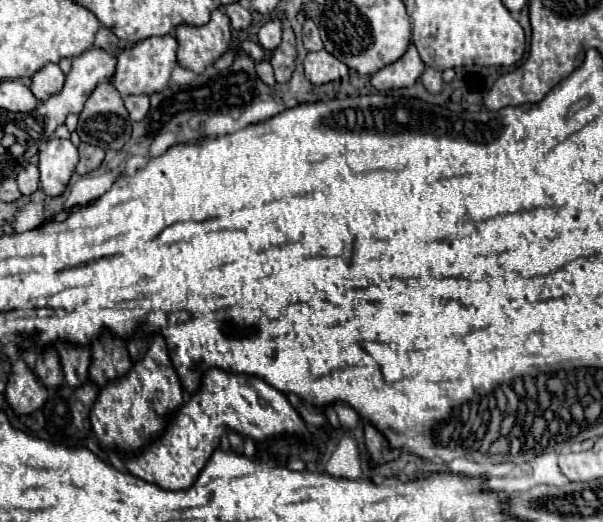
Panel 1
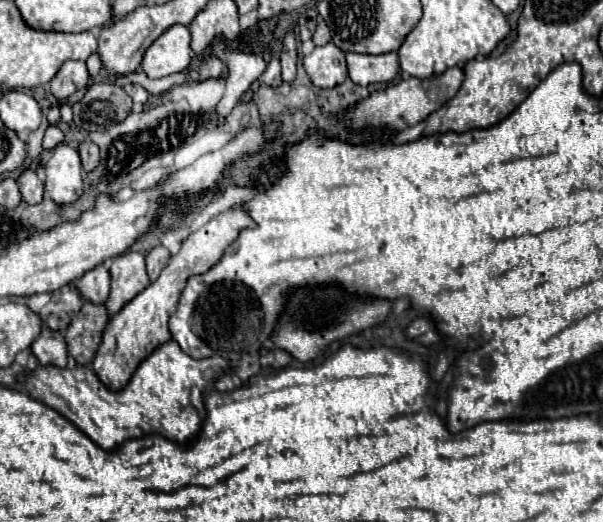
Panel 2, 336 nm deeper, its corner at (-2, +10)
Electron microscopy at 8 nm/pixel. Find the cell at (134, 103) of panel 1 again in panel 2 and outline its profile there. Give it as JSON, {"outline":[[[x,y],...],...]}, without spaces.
{"outline":[[[126,84],[124,90],[126,90],[126,94],[136,102],[136,106],[148,102],[148,92],[146,92],[142,86],[138,86],[138,84]]]}

